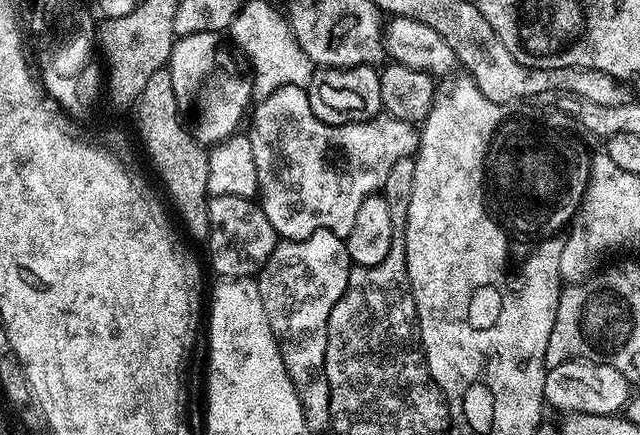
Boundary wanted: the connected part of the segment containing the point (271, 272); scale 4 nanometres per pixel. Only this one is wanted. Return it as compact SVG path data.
M317 232L303 240L282 240L274 247L272 254L268 258L268 262L262 267L261 272L256 277L258 285L258 293L260 294L260 302L264 302L264 314L268 314L268 322L274 328L274 334L278 337L279 344L282 345L282 356L287 362L294 362L294 360L306 360L302 362L315 362L322 357L322 352L328 346L328 334L326 327L328 320L332 314L332 308L340 302L340 298L344 294L344 290L348 286L348 278L350 277L350 269L352 265L350 262L350 255L346 249L345 239L341 236L334 236L330 232Z

